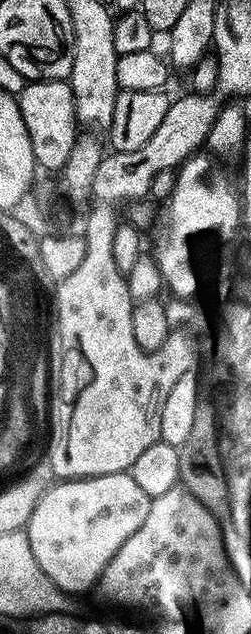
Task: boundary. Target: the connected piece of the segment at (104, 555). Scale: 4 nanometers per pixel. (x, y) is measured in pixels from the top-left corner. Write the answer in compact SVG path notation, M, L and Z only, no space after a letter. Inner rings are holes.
M123 471L100 475L94 479L71 479L54 484L54 487L36 502L33 516L27 524L27 534L35 559L39 561L47 577L51 577L53 584L61 591L76 597L84 591L92 592L96 588L111 557L115 557L115 553L123 549L123 541L127 541L127 537L131 537L131 533L135 533L135 529L139 529L139 525L147 521L151 500L147 493L143 493L143 489L139 489L139 485L135 485L132 474Z

